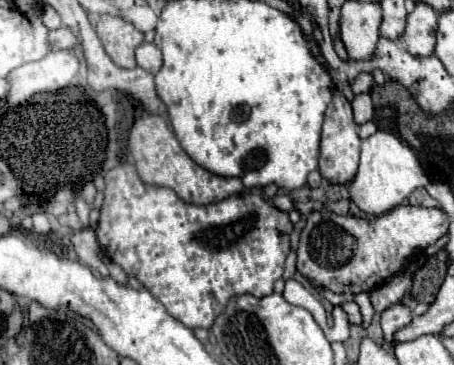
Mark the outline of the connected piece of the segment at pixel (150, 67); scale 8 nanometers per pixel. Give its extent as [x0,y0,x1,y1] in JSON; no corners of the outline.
[136,43,162,75]

